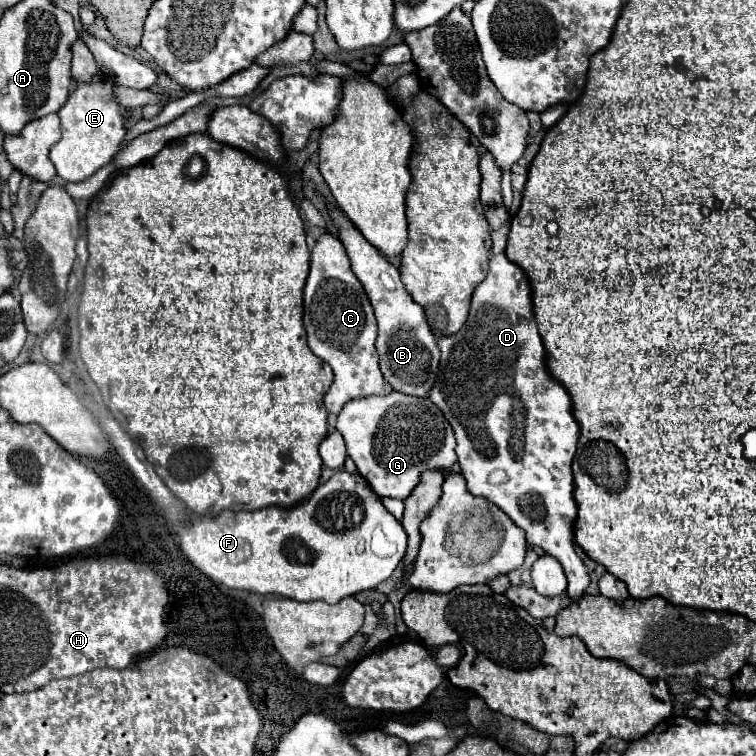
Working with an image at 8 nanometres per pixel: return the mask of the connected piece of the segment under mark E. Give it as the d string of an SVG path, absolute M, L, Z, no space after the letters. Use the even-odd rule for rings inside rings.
M98 71L92 81L78 85L70 93L66 105L58 111L58 117L62 139L52 147L50 161L64 181L84 181L96 169L110 163L126 135L122 105L114 93L114 81L102 71Z

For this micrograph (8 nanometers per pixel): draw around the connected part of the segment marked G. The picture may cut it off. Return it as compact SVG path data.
M392 391L386 397L364 397L344 405L336 429L346 441L348 455L370 489L380 497L406 499L416 489L426 469L450 473L456 463L456 439L442 411L428 397Z

